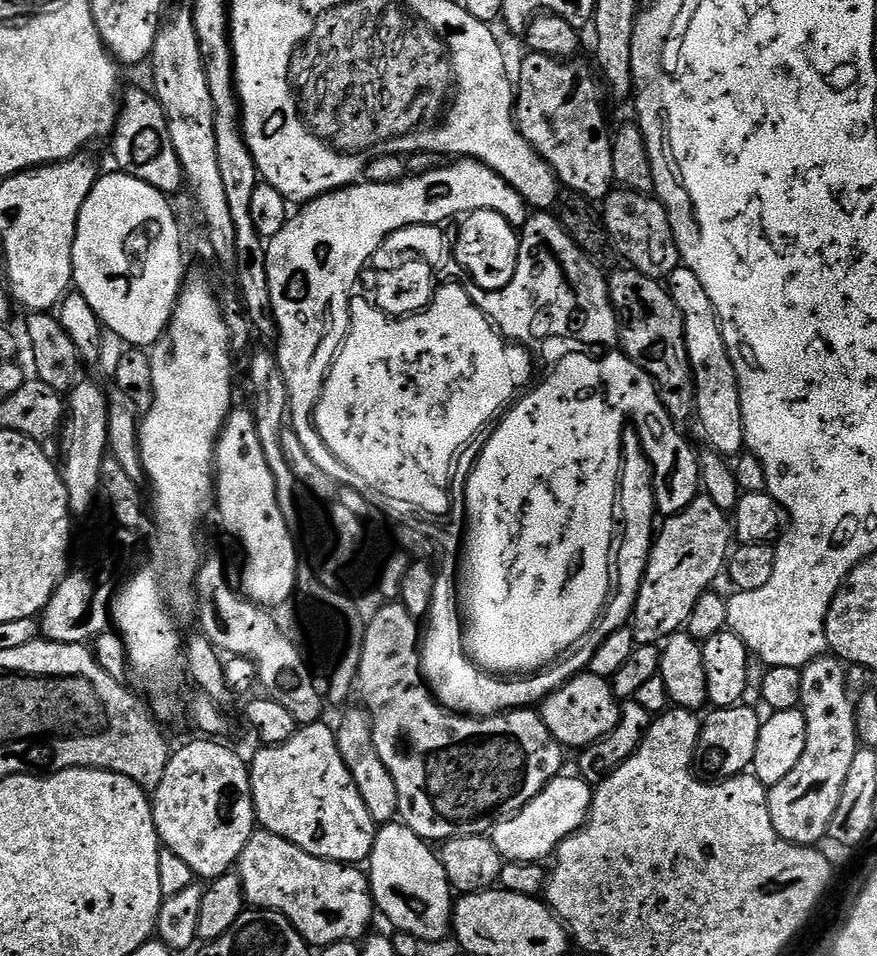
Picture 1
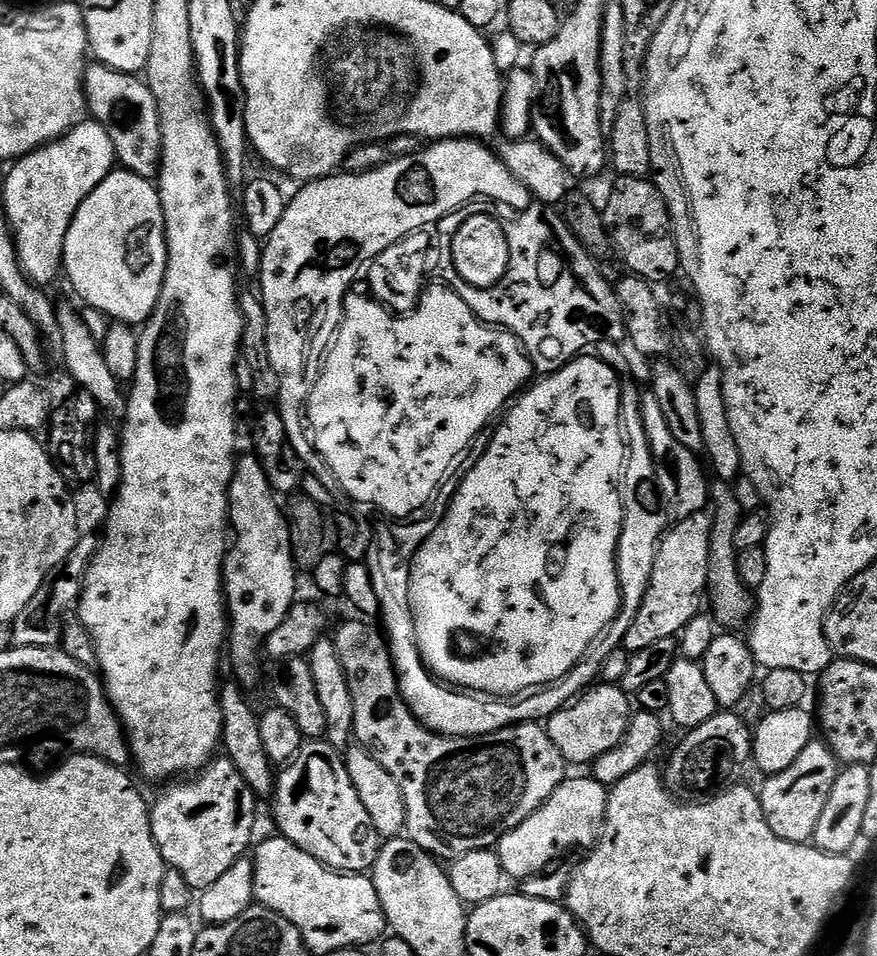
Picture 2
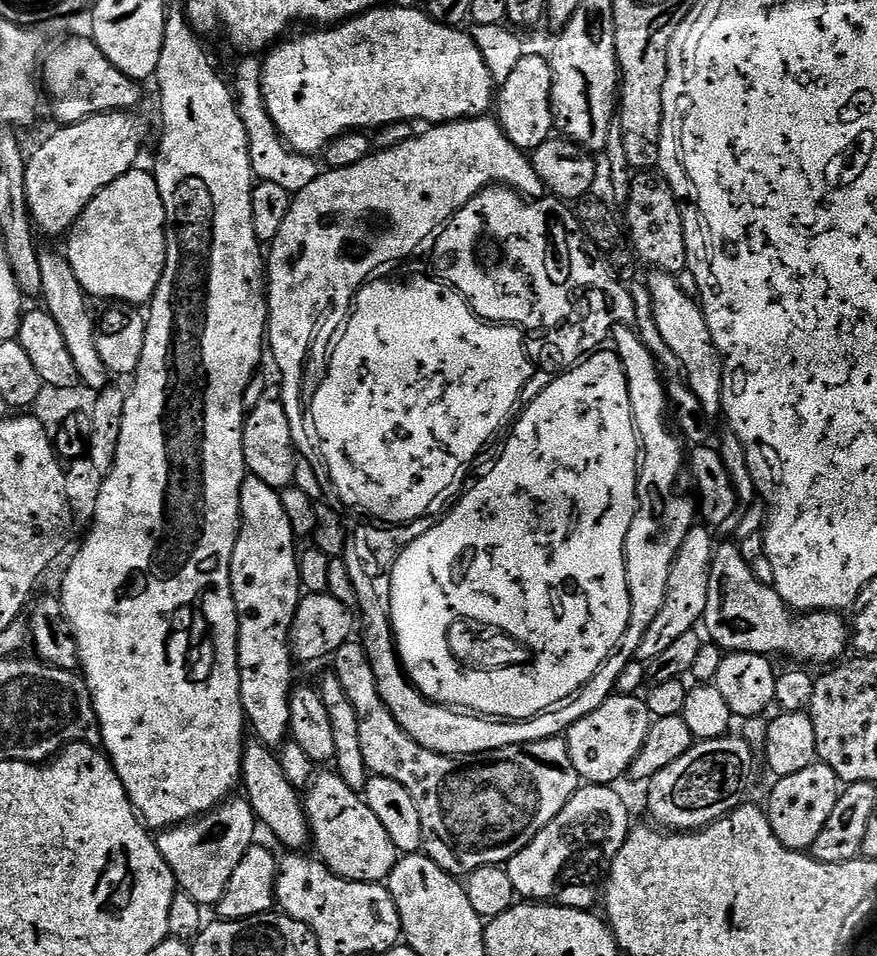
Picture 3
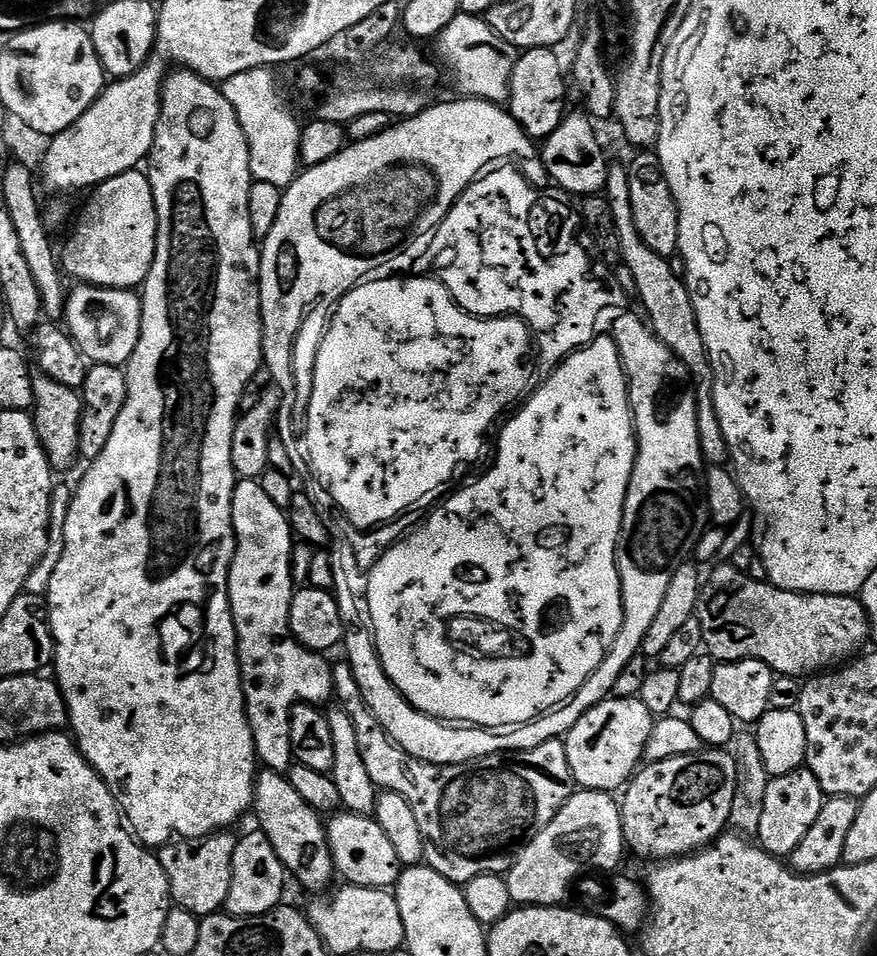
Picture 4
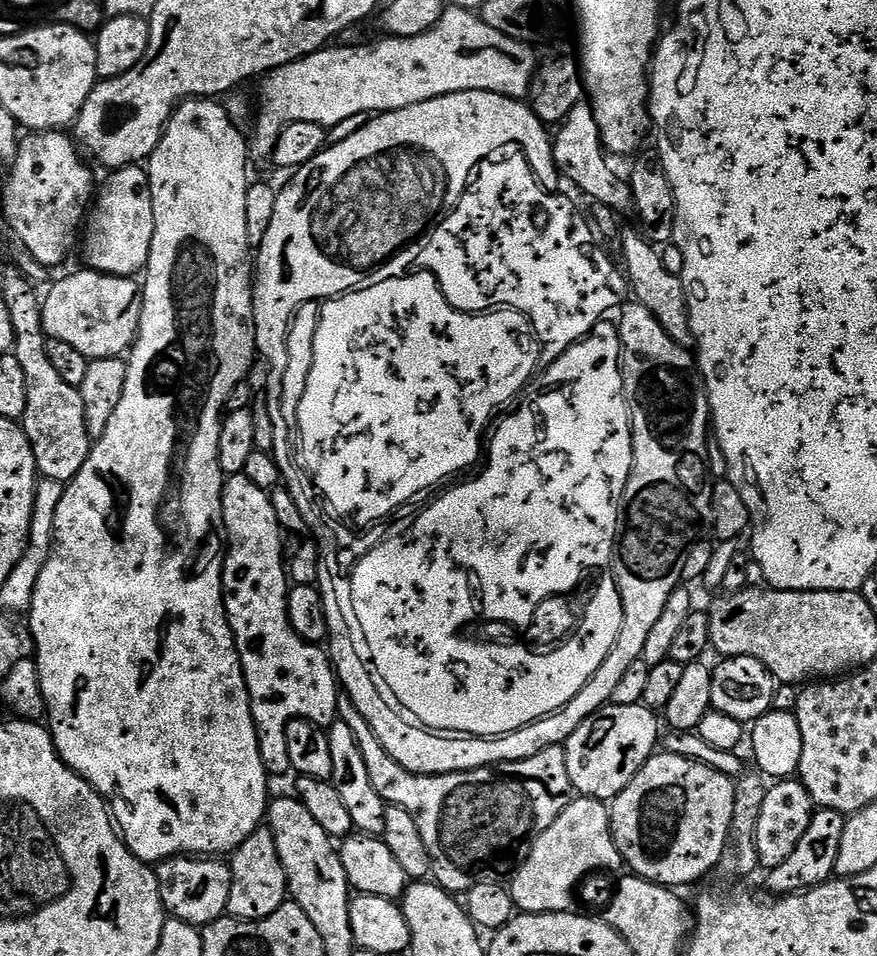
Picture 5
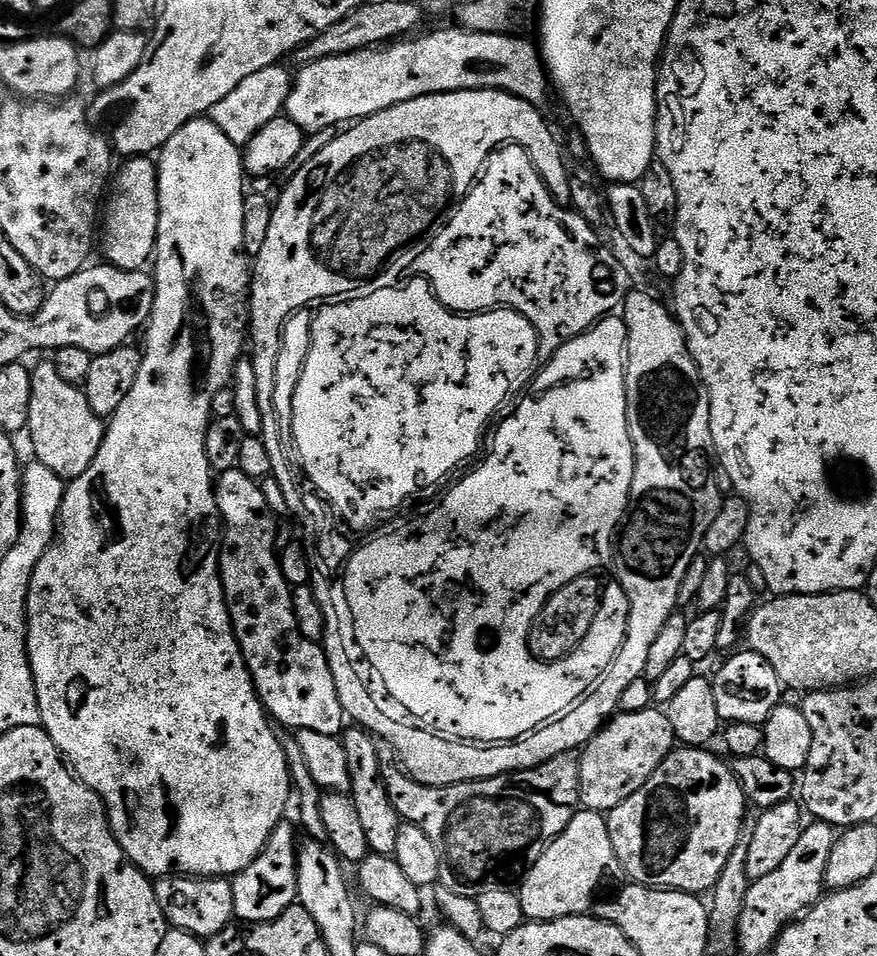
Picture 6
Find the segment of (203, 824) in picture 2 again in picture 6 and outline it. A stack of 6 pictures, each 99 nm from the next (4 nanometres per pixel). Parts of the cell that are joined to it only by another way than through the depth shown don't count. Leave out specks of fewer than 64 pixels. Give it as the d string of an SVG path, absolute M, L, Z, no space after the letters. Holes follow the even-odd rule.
M162 876L155 881L155 885L158 906L162 906L162 914L169 929L188 932L192 936L201 938L211 938L233 923L236 911L234 910L231 879L219 876Z

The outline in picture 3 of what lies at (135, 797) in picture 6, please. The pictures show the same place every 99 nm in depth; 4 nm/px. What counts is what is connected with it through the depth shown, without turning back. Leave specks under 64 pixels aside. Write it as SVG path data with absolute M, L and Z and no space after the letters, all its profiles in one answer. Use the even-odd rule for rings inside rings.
M183 11L167 13L162 24L160 57L156 59L154 77L154 84L160 87L160 124L164 127L160 132L160 149L156 152L156 168L154 167L164 211L164 269L156 293L146 308L142 358L134 373L136 381L132 384L132 392L130 388L124 397L116 457L112 459L112 467L103 477L96 493L94 507L91 509L92 529L89 530L84 545L77 550L76 557L64 576L64 585L58 589L64 617L72 627L72 636L76 640L78 668L84 677L94 714L100 723L100 744L112 761L112 769L118 774L130 802L136 808L137 816L152 830L163 830L203 816L205 812L211 812L216 805L229 799L231 792L228 791L235 784L237 787L240 780L240 759L244 755L246 743L246 717L240 697L240 667L236 650L238 614L232 597L230 566L240 519L240 485L246 475L242 448L246 413L242 394L253 372L261 367L260 355L265 355L266 352L266 264L262 259L262 248L260 252L262 244L255 236L254 220L251 218L254 177L248 154L246 126L242 126L240 111L236 109L233 89L229 85L227 88L219 74L212 69L203 46L196 39L197 33Z

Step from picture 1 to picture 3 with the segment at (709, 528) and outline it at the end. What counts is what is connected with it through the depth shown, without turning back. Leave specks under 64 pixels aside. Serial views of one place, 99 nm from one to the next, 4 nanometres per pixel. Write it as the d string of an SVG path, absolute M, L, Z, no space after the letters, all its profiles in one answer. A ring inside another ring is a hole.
M694 526L688 531L688 536L682 542L682 546L676 551L676 557L672 563L664 584L664 601L660 609L652 616L644 637L640 640L641 657L644 660L654 658L674 642L674 638L682 638L682 634L693 631L701 623L706 610L706 590L708 589L708 570L712 565L712 549L714 536L707 527Z

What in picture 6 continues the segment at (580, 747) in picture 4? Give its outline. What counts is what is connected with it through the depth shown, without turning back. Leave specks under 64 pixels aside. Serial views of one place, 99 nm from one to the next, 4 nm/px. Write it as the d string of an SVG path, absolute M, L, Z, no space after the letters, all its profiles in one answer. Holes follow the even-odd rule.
M659 707L613 716L579 753L581 805L594 812L612 812L648 781L677 744L667 711Z

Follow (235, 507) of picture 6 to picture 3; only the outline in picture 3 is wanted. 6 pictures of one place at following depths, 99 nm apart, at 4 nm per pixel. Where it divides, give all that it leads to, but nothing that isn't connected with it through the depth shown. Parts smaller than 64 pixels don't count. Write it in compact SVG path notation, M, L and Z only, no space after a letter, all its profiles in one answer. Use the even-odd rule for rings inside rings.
M251 474L245 475L240 485L240 519L236 534L236 545L230 566L232 597L238 614L238 644L236 646L240 667L240 697L247 723L256 731L259 743L276 746L289 735L288 695L292 692L292 666L294 659L289 648L291 622L295 616L302 589L300 590L300 568L296 565L298 538L292 532L290 520L282 510L279 491Z

